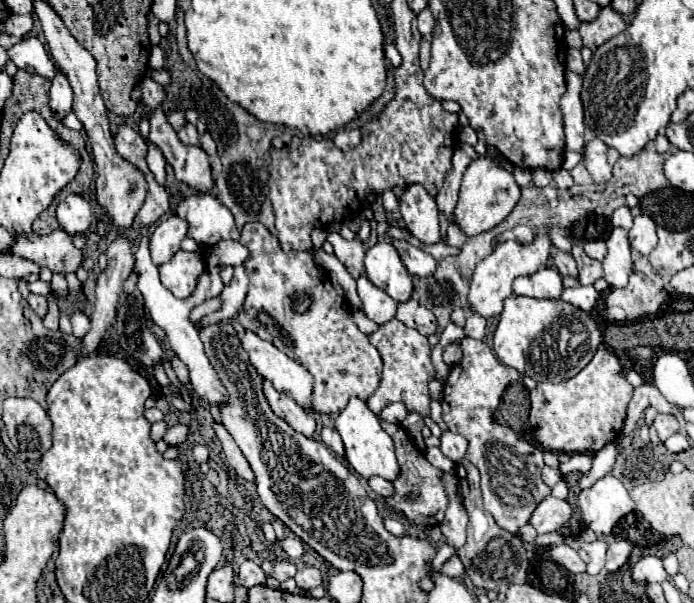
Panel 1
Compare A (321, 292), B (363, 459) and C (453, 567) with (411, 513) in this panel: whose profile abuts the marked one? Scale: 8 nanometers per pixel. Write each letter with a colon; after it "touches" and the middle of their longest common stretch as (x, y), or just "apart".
A: apart
B: touches (394, 448)
C: apart

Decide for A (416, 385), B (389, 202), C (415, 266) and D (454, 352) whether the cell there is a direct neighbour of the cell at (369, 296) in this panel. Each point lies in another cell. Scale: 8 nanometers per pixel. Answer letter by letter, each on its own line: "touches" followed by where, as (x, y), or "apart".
A: touches (386, 322)
B: apart
C: apart
D: apart

